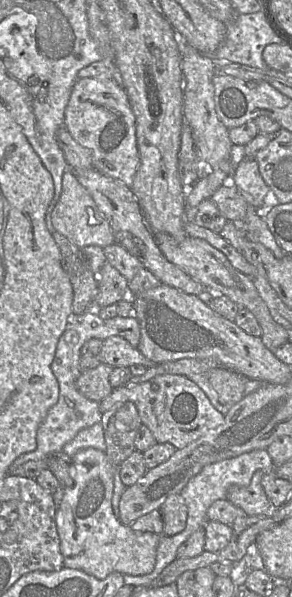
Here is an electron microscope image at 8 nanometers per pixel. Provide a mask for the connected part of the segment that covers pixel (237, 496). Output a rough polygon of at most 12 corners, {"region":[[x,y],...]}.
{"region":[[256,471],[248,486],[232,486],[226,500],[247,516],[273,506],[261,484],[268,471]]}

